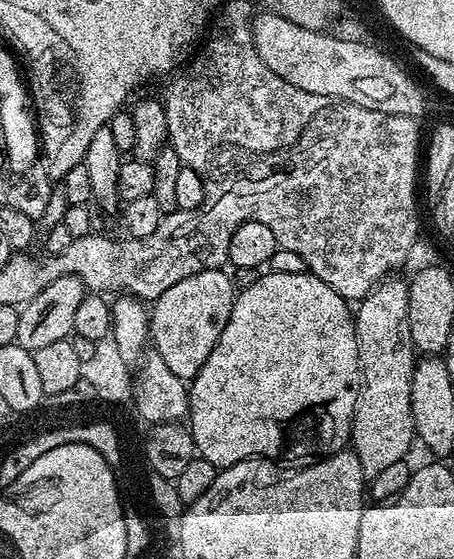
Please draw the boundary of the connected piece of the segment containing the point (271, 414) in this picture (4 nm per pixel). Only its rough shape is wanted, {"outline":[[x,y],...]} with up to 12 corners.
{"outline":[[313,273],[237,292],[187,386],[196,453],[272,459],[328,409],[341,452],[360,381],[349,302]]}

